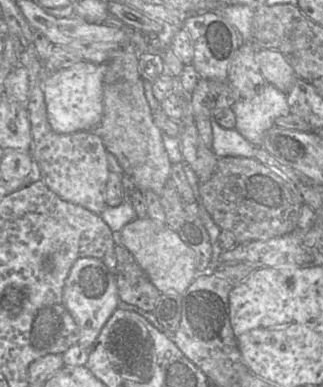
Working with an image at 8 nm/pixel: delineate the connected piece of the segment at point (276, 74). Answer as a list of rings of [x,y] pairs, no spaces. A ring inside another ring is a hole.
[[[258,48],[255,58],[266,82],[287,93],[298,77],[284,56],[278,51]]]

